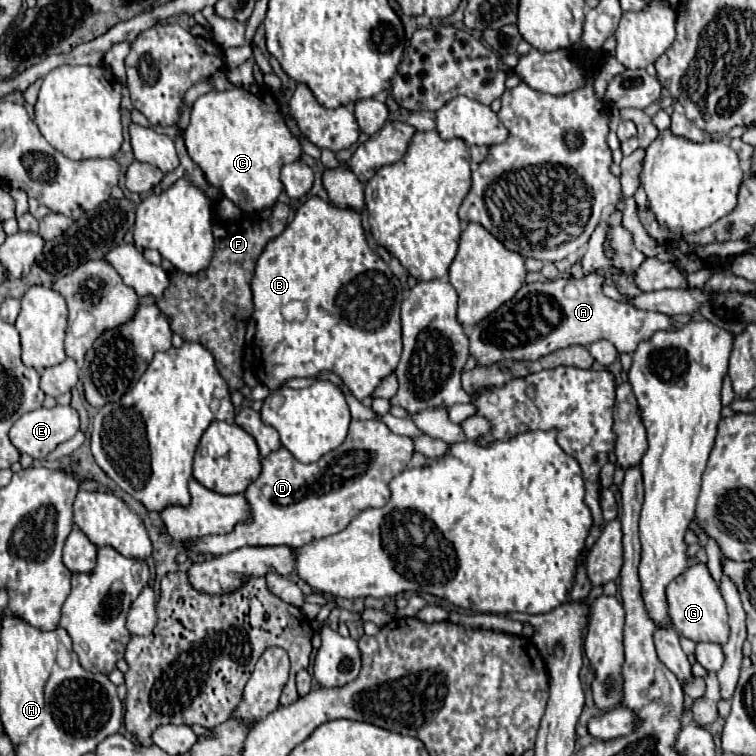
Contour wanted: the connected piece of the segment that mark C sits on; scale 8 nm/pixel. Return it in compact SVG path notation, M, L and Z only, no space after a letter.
M232 87L198 97L184 131L184 143L208 183L246 211L262 211L278 199L284 189L280 181L282 165L296 161L302 153L298 139L284 123L274 95L266 93L264 101L256 87Z

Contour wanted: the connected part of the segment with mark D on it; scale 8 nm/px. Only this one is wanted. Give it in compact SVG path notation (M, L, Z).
M352 419L346 441L320 457L316 463L302 463L284 447L262 459L260 477L244 491L250 507L250 521L238 523L226 535L194 537L182 543L194 553L224 555L240 547L302 547L314 539L340 533L358 513L382 507L390 499L388 483L402 473L414 453L410 437L394 435L382 421Z

